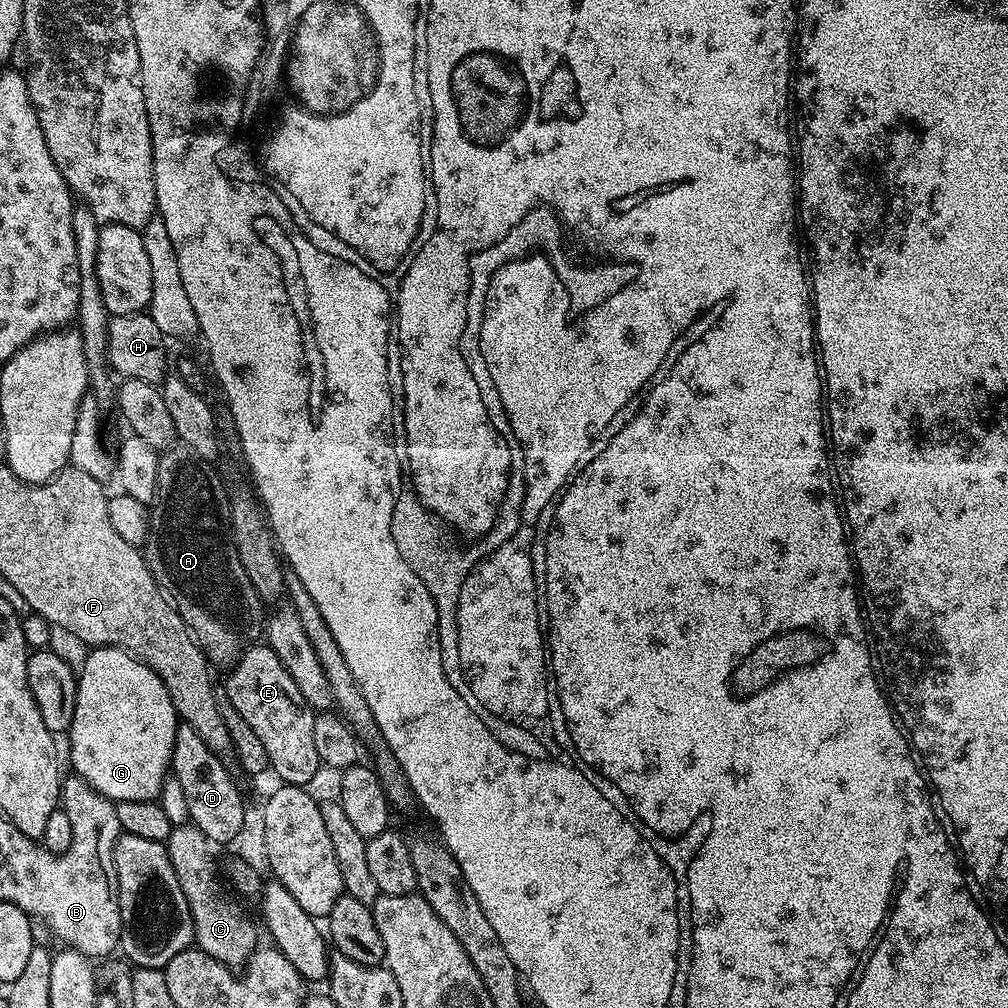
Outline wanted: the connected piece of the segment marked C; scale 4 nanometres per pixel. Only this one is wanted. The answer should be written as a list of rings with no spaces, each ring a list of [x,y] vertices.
[[[184,822],[181,828],[180,825],[173,827],[166,847],[170,854],[170,866],[174,866],[174,874],[178,874],[178,886],[182,886],[182,894],[186,894],[186,902],[190,906],[196,935],[195,947],[227,968],[243,969],[258,947],[256,928],[244,913],[233,889],[216,877],[216,860],[212,857],[210,842],[195,824]]]

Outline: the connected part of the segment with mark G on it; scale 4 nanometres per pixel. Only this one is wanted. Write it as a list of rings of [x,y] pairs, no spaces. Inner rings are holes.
[[[93,647],[92,652],[84,660],[84,665],[78,668],[76,678],[76,701],[74,702],[74,722],[68,727],[66,739],[68,739],[68,752],[72,755],[71,768],[77,775],[83,777],[88,784],[94,786],[96,790],[102,793],[107,800],[119,802],[122,800],[156,800],[159,792],[164,788],[164,779],[169,779],[170,765],[172,763],[172,751],[174,750],[174,738],[178,727],[178,717],[176,715],[176,707],[170,698],[170,694],[166,690],[166,686],[162,682],[162,678],[158,678],[158,674],[154,674],[154,670],[150,670],[150,666],[146,666],[136,657],[131,656],[122,648],[98,648]]]

